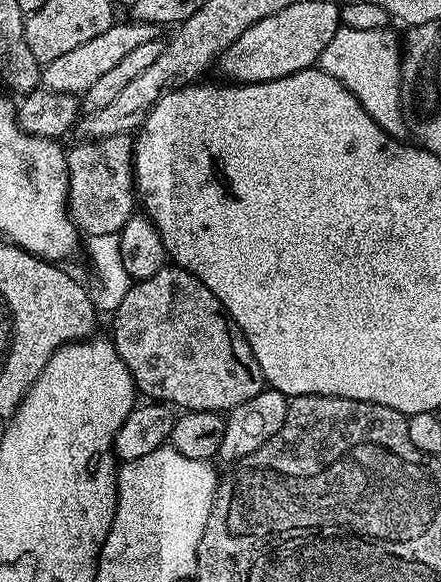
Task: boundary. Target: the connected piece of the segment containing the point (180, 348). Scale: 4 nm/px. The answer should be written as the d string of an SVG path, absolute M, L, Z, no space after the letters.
M168 264L156 276L134 282L118 310L112 314L114 334L112 341L120 360L134 377L135 387L147 394L147 399L187 410L235 410L244 400L252 400L264 388L264 379L256 356L244 336L244 332L232 320L232 316L212 296L212 292L196 276L180 267Z

